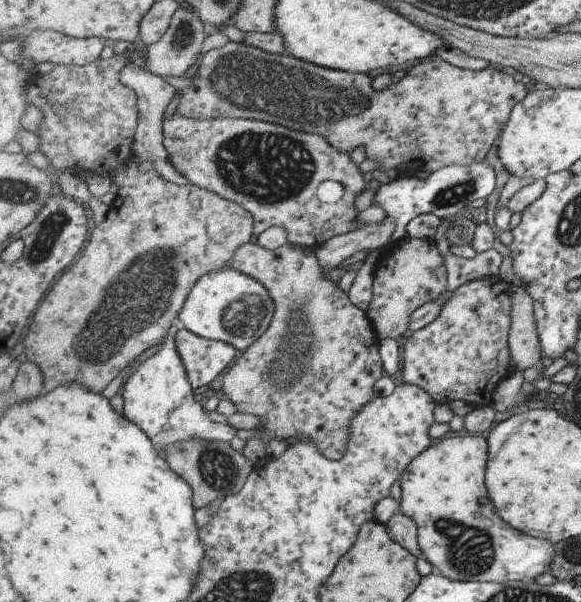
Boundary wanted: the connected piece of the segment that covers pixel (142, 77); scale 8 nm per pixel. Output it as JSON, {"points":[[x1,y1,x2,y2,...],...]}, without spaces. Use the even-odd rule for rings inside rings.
{"points":[[133,60,127,62,127,66,123,68,121,73,121,82,127,84,127,86,133,88,139,96,139,102,137,103,139,110,139,126,136,133,136,139,133,146,134,158,137,163,145,162,145,160,151,160,153,170,157,170,163,178,176,182,179,185,191,185,185,176,183,176,176,168,175,165,169,162,168,150,164,143,164,130,163,120,165,120,165,110,167,106,171,104,171,100,175,96,175,88,167,82,167,79,154,75,149,70,143,70,139,68]]}

